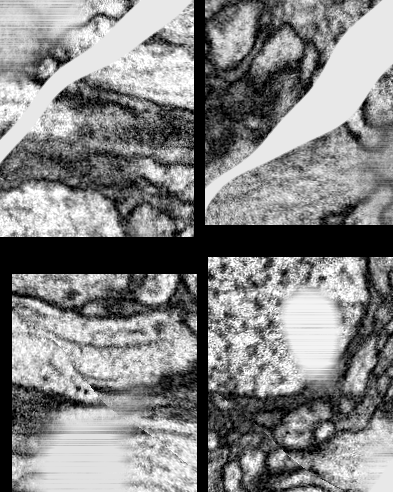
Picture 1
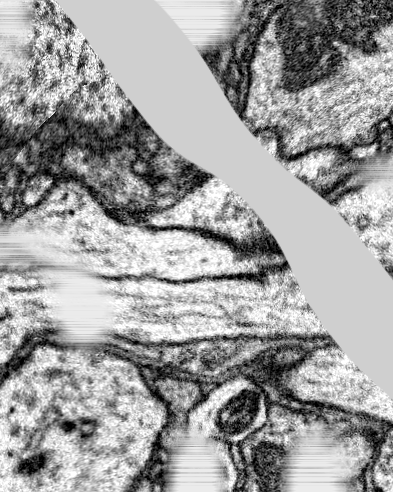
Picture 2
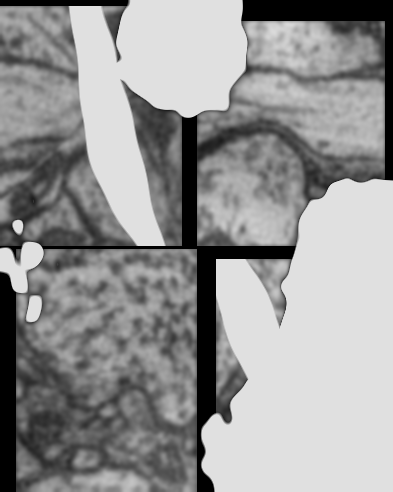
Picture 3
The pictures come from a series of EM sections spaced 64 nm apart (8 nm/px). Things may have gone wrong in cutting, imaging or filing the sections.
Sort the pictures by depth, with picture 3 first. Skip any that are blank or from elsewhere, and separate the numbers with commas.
3, 2, 1

